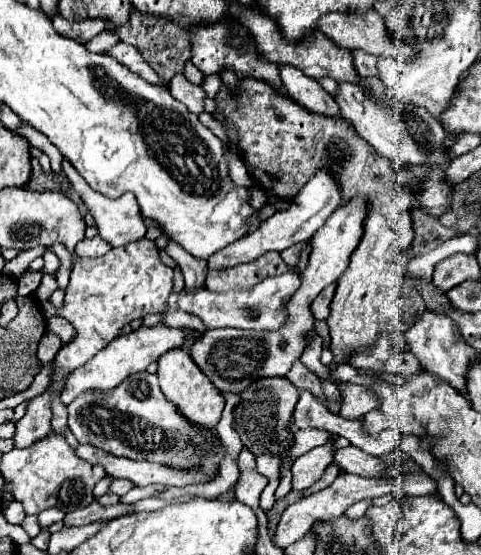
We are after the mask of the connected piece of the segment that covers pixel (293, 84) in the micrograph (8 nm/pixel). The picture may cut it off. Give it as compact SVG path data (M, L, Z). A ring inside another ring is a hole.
M281 66L281 82L287 92L287 96L303 106L305 110L329 118L339 118L339 106L333 100L331 94L327 94L319 82L313 82L305 78L303 72L297 72L297 68L291 66Z

